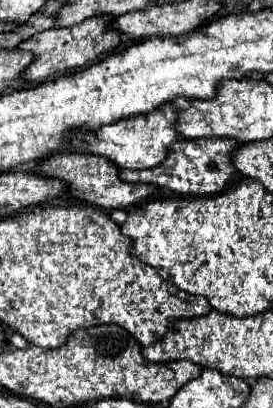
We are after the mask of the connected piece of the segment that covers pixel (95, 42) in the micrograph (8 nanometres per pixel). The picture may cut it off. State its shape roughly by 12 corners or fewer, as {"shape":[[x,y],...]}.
{"shape":[[112,19],[36,33],[22,79],[42,83],[94,63],[120,43]]}

